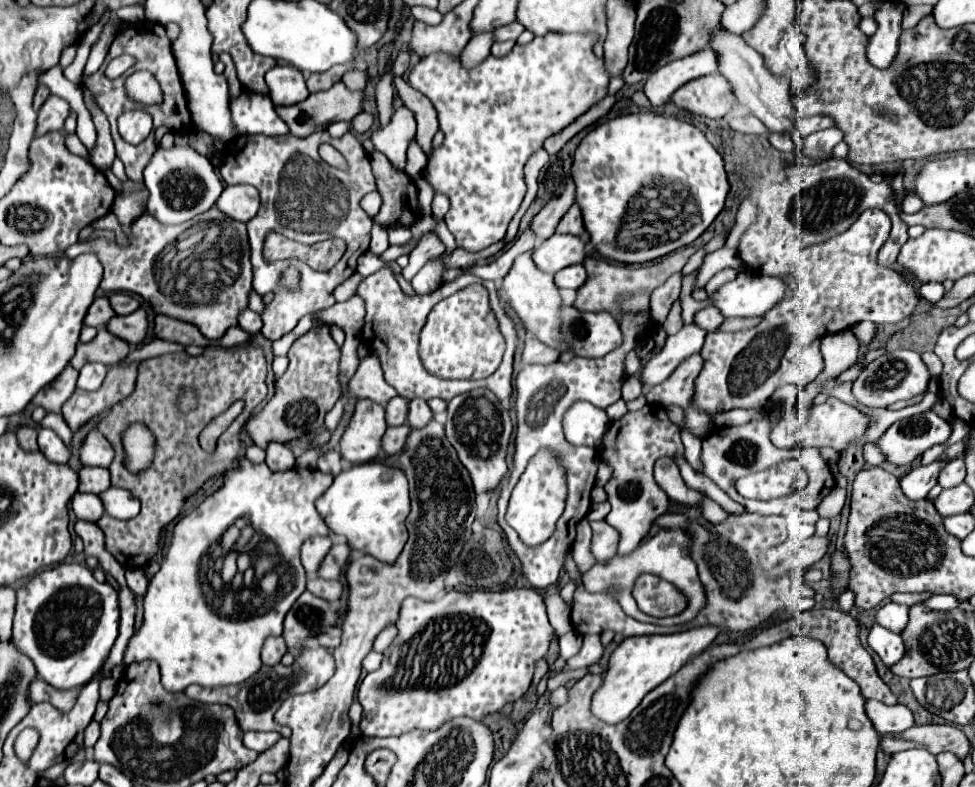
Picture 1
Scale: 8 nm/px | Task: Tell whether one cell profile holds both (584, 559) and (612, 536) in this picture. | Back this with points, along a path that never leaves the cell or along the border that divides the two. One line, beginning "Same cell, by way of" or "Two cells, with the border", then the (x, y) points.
Two cells, with the border (590, 521), (590, 527), (592, 530), (592, 544), (590, 549), (592, 550), (592, 553), (595, 555), (595, 560), (597, 562)

